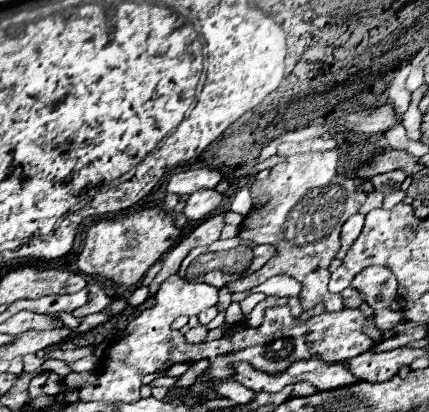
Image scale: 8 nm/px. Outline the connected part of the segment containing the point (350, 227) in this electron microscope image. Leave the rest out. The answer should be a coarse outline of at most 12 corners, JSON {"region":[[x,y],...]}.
{"region":[[354,214],[342,226],[342,248],[338,258],[346,252],[360,236],[364,216]]}

